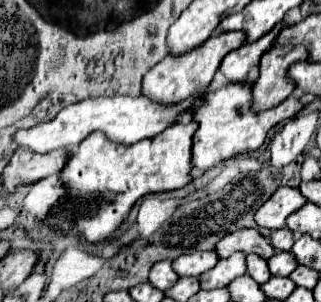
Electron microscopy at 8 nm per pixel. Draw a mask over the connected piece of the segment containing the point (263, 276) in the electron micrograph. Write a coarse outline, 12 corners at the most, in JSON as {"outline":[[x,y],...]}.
{"outline":[[247,256],[247,274],[259,284],[271,278],[267,260]]}

